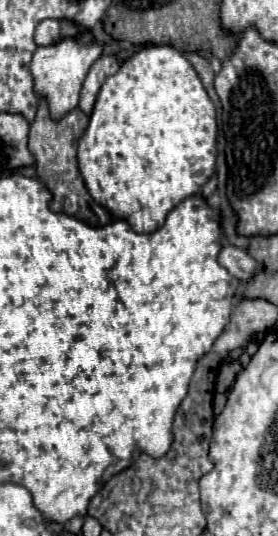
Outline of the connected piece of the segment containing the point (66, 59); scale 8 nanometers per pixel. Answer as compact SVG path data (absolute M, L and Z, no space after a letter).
M65 39L59 45L49 45L49 47L39 47L31 59L29 71L33 75L33 91L37 97L47 99L51 119L61 119L67 115L67 111L73 111L79 101L79 91L85 81L85 75L89 67L101 57L103 43L93 43L93 45L79 45L73 39Z

